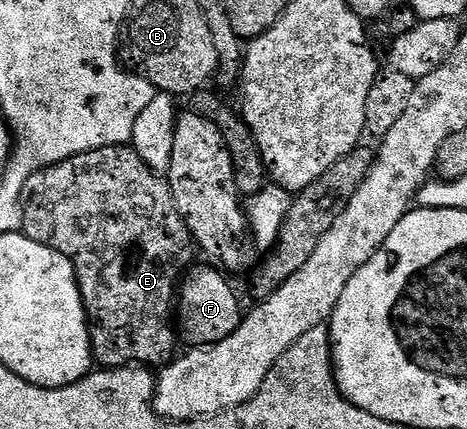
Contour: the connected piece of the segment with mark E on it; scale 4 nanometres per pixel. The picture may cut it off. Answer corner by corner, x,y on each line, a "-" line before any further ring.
129,144
100,147
98,150
90,150
87,153
77,154
75,157
66,158
32,175
23,187
21,209
23,211
21,232
31,237
32,240
39,241
41,245
60,251
74,264
82,299
86,304
89,320
94,324
92,342
95,362
108,369
165,366
175,356
174,348
177,347
178,341
180,342
179,334
176,332
176,298
180,292
180,282
187,270
191,268
190,260
193,259
194,253
196,254
196,242
190,236
186,220
180,215
174,192
170,190
169,180
163,174
155,173
150,169
148,163

